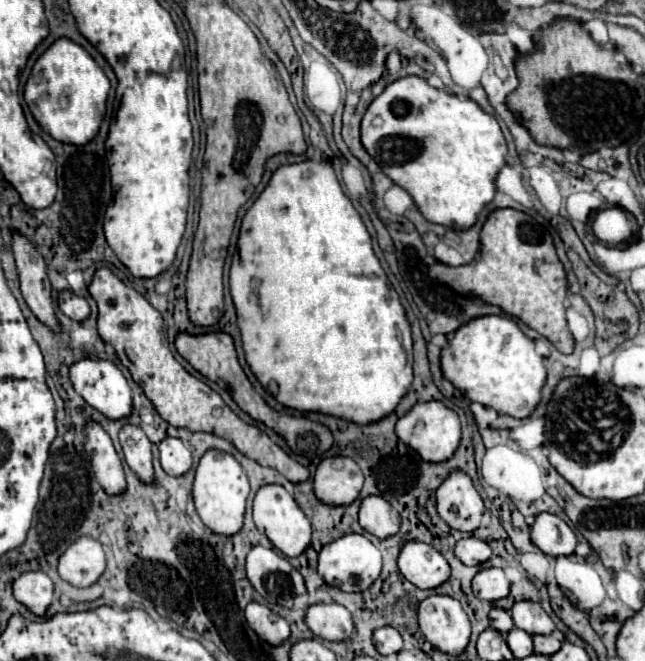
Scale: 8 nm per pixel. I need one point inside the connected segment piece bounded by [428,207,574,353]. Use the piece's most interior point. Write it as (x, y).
(518, 269)

